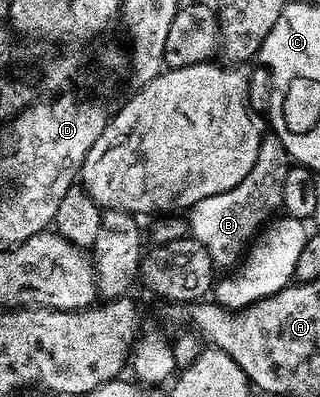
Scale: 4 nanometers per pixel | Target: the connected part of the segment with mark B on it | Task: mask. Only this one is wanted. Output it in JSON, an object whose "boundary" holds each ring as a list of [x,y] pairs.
{"boundary":[[[264,136],[257,163],[253,163],[253,171],[249,171],[249,175],[245,175],[245,179],[241,179],[237,187],[221,195],[201,199],[201,203],[191,206],[190,236],[195,237],[207,248],[216,270],[234,270],[254,242],[257,230],[266,226],[280,212],[283,204],[283,184],[288,168],[289,158],[278,137]]]}

